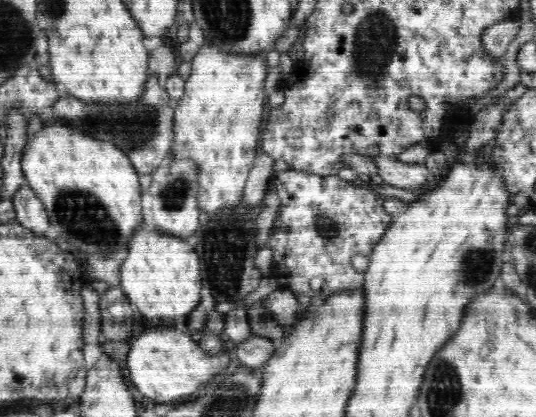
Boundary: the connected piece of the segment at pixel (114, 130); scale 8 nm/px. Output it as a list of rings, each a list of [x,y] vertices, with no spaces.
[[[148,70],[146,81],[146,91],[140,97],[140,103],[132,103],[130,107],[118,107],[118,104],[90,105],[74,96],[67,99],[60,98],[53,105],[54,122],[63,121],[65,126],[74,131],[84,131],[86,135],[93,139],[108,142],[113,146],[118,146],[131,158],[132,165],[138,170],[140,175],[153,173],[162,163],[166,163],[166,158],[171,154],[172,146],[172,125],[175,117],[174,103],[170,99],[164,85],[160,84],[158,77]]]

